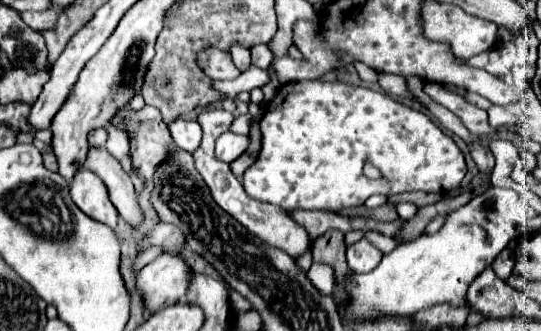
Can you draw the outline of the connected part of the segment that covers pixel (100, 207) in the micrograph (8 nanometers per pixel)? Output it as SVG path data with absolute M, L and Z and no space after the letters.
M78 167L76 175L70 181L70 197L88 217L116 229L118 211L112 205L108 189L98 175L88 171L86 167Z

